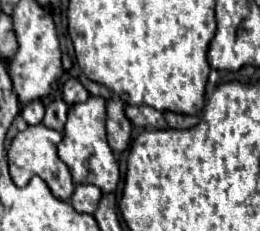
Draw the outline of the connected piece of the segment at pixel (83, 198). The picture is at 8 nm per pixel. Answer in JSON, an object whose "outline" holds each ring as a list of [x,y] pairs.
{"outline":[[[81,184],[75,188],[73,192],[73,198],[71,198],[71,206],[77,210],[77,212],[87,212],[87,214],[93,214],[97,210],[97,204],[99,204],[99,198],[101,198],[101,190],[93,184]]]}

